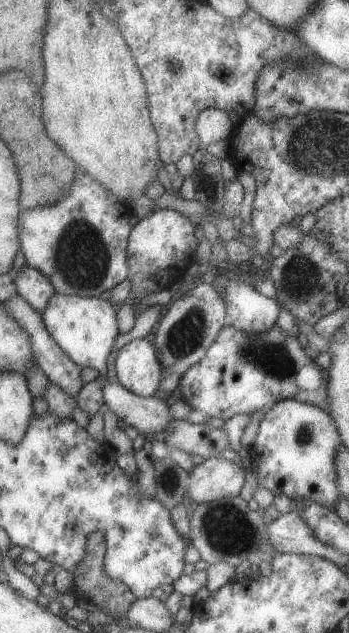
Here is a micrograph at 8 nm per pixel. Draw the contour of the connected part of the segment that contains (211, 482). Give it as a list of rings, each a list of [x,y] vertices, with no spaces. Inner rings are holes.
[[[220,457],[204,459],[189,470],[187,496],[194,504],[238,495],[246,470],[242,465]]]

